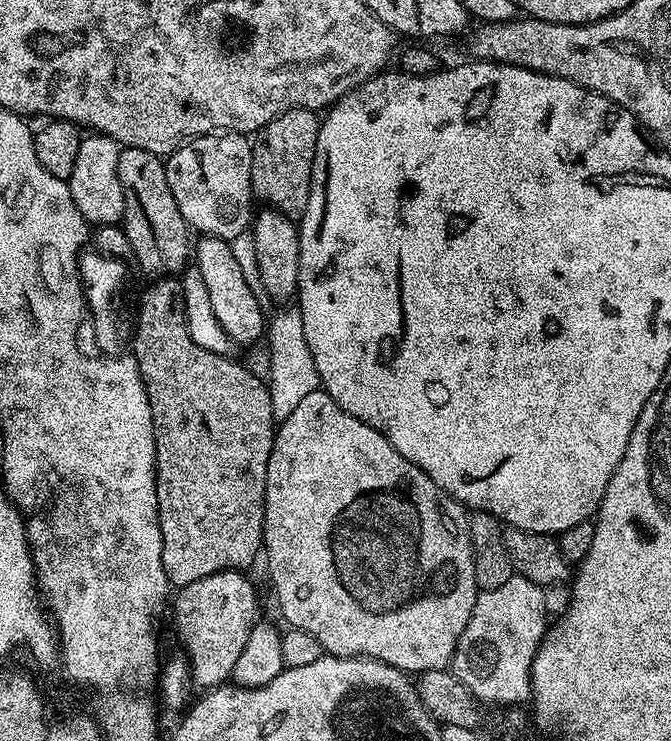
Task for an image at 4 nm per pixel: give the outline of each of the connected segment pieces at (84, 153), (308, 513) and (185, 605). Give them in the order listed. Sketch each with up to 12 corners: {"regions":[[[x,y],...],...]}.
{"regions":[[[81,139],[67,181],[89,225],[120,224],[121,144]],[[328,392],[279,421],[262,552],[329,656],[447,669],[464,505]],[[240,570],[175,593],[172,620],[200,690],[232,679],[257,623]]]}

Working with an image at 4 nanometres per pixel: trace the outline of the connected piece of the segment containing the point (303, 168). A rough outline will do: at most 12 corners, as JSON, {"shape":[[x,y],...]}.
{"shape":[[279,112],[255,133],[252,194],[299,221],[321,117]]}

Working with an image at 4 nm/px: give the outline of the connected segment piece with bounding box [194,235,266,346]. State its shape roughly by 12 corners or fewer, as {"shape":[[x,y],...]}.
{"shape":[[201,235],[194,267],[233,345],[266,332],[232,245]]}

